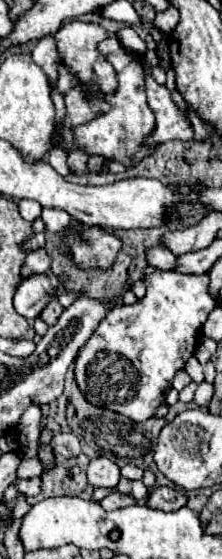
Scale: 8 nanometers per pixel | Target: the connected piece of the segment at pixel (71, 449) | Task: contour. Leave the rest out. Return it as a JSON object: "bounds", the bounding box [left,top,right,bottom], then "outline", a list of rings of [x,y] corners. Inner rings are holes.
{"bounds":[52,432,80,458],"outline":[[[60,432],[52,438],[54,452],[64,458],[74,458],[80,454],[80,442],[72,432]]]}

